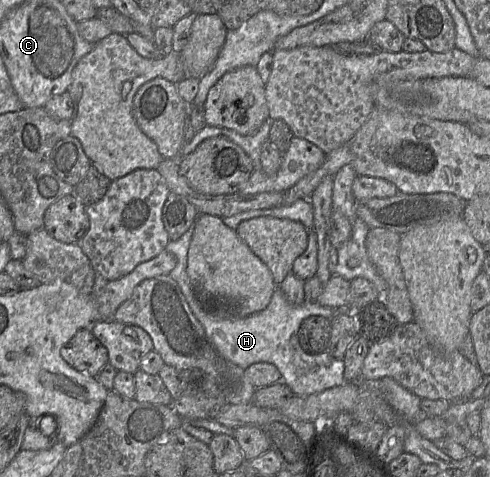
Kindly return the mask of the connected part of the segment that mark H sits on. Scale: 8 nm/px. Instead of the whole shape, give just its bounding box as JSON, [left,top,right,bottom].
[166,224,345,396]

